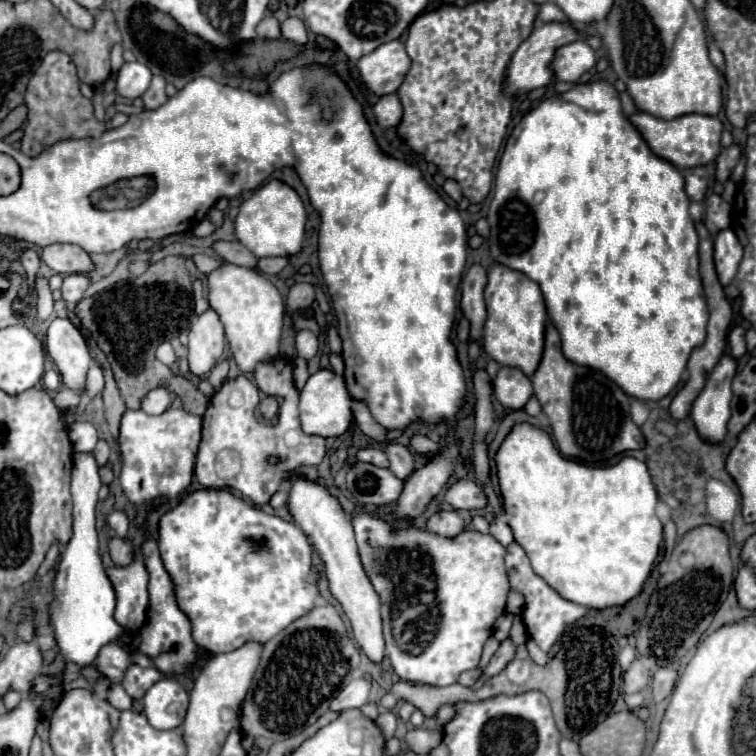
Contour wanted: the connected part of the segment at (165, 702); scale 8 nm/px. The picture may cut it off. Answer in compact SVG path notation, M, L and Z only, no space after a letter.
M164 677L146 691L142 703L148 723L168 731L182 725L188 709L188 693L176 677Z

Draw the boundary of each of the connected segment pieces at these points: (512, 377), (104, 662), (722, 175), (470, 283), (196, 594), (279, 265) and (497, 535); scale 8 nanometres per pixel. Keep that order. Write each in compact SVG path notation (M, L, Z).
M500 367L494 379L494 397L502 407L510 411L524 409L524 405L532 397L532 383L522 371L512 367Z
M116 641L108 643L104 651L100 651L100 659L96 659L96 667L104 671L104 675L110 679L110 683L122 683L128 667L132 665L132 655L120 647Z
M732 143L728 149L724 149L718 155L718 159L716 159L716 177L718 177L718 181L722 181L722 183L728 181L728 175L732 171L732 167L740 161L740 155L742 155L742 149L736 143Z
M472 265L462 277L460 307L462 307L462 313L468 317L468 321L472 325L472 329L470 329L472 339L482 337L482 325L484 325L484 319L486 319L486 307L484 307L486 283L488 283L488 273L482 265Z
M226 489L194 491L166 511L160 519L158 547L176 587L178 605L192 621L192 637L208 653L228 653L246 641L264 645L296 619L306 617L320 599L312 581L312 547L306 535L294 523L266 515Z
M266 257L266 259L258 259L256 269L262 275L278 275L286 267L286 263L288 263L286 257Z
M492 521L492 523L490 523L490 535L492 535L496 541L500 541L504 547L508 547L508 545L514 541L512 529L510 529L508 523L504 523L504 521Z

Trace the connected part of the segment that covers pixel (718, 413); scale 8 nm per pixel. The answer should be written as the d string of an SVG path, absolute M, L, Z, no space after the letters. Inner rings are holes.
M722 355L690 409L690 417L694 419L696 429L700 435L704 435L704 439L712 439L712 443L720 443L726 435L736 367L738 359L732 355Z

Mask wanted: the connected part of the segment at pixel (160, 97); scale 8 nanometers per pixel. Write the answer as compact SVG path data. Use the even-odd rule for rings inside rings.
M156 75L148 87L148 91L142 95L144 109L158 109L168 97L166 97L166 81L162 75Z

